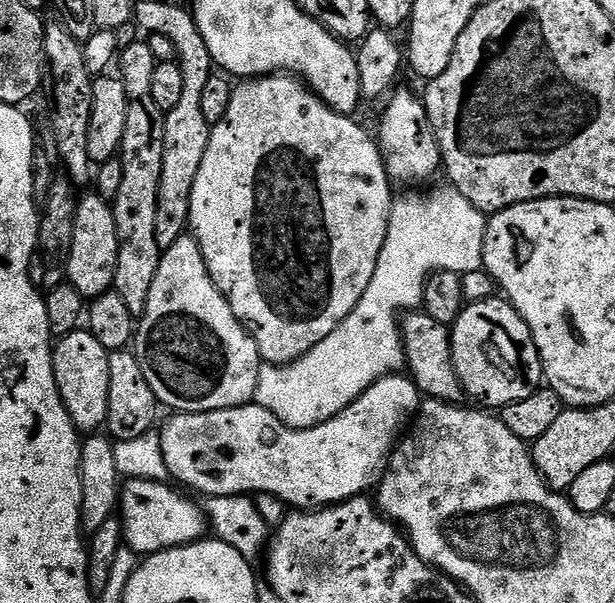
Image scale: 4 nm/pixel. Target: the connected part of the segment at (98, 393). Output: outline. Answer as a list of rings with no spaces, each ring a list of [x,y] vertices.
[[[88,330],[61,337],[54,344],[54,373],[64,410],[82,434],[94,434],[105,425],[108,414],[108,358],[110,353]]]

